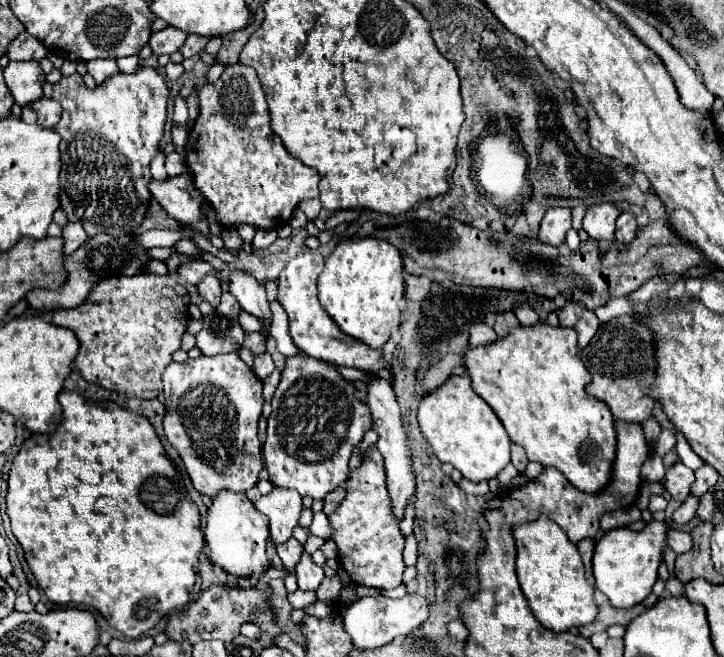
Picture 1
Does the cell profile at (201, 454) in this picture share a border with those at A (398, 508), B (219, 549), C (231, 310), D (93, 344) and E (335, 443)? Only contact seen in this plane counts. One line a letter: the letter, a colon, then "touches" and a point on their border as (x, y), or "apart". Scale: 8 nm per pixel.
A: apart
B: touches (228, 489)
C: touches (219, 354)
D: touches (161, 376)
E: touches (261, 456)

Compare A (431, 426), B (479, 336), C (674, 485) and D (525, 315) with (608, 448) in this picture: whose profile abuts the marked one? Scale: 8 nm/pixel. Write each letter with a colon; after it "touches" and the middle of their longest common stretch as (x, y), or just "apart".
A: touches (490, 408)
B: touches (483, 345)
C: apart
D: touches (529, 326)

